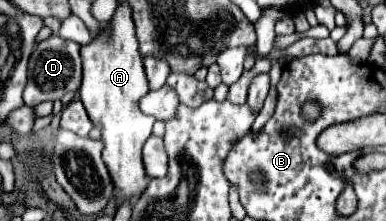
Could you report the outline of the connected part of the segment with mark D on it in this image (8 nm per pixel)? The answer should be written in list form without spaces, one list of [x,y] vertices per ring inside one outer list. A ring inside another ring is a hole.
[[[58,35],[48,37],[38,43],[28,63],[28,85],[24,89],[24,103],[34,107],[42,101],[56,101],[68,91],[78,91],[82,83],[82,61],[80,61],[80,45],[74,41],[64,41]]]

